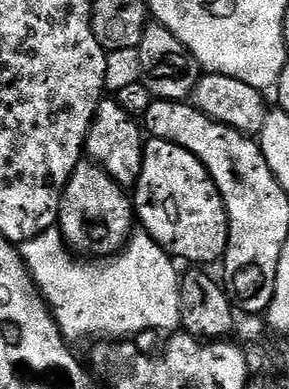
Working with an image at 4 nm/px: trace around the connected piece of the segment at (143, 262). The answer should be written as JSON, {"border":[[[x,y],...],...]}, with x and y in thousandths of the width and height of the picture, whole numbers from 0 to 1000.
{"border":[[[197,584],[152,591],[152,602],[83,622],[69,630],[69,645],[76,668],[104,697],[104,712],[118,717],[118,730],[159,779],[173,784],[187,825],[201,830],[201,843],[232,877],[422,879],[439,869],[464,869],[474,853],[588,859],[630,830],[616,753],[623,699],[602,692],[606,671],[588,650],[564,643],[509,596],[467,594],[419,648],[329,668],[273,663],[246,648]]]}

